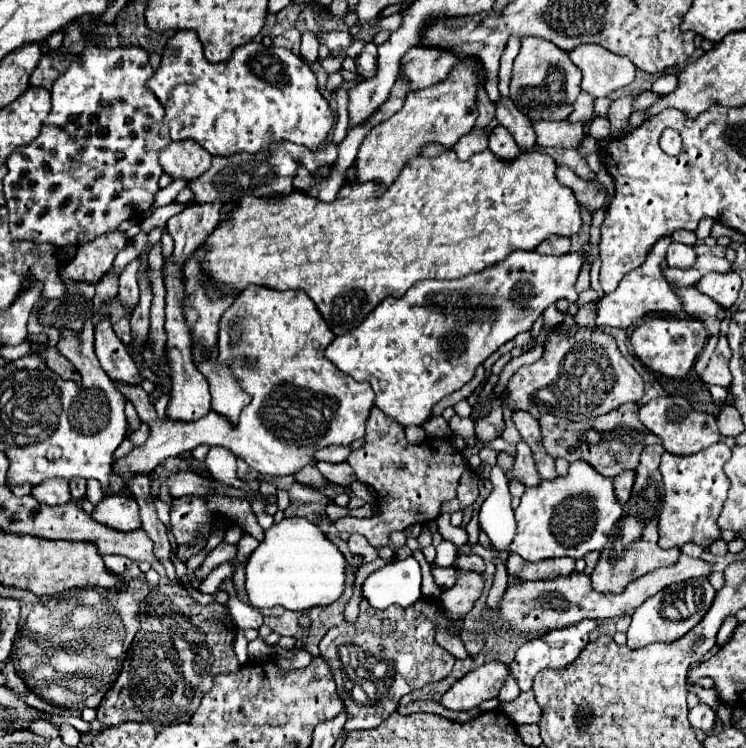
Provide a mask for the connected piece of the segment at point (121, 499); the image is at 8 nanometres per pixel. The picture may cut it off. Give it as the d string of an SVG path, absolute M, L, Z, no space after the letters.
M105 496L95 506L91 518L119 532L133 532L141 526L139 506L129 496Z

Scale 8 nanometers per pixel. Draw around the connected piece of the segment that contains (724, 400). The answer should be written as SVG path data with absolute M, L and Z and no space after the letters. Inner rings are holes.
M711 386L711 388L709 388L709 392L711 392L713 402L717 402L717 404L721 404L721 406L727 406L727 404L729 404L729 392L727 392L727 388Z

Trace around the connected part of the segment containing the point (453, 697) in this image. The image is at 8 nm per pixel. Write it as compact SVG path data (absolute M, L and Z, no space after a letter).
M487 662L461 680L457 680L439 700L441 706L447 710L467 712L477 708L481 702L489 698L497 698L501 684L505 682L505 676L509 674L509 668L503 662Z

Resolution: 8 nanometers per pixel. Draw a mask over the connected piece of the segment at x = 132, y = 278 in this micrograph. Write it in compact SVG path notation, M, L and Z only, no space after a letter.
M139 258L129 262L127 268L123 270L121 278L119 278L119 302L127 308L133 308L139 302L139 286L137 286L137 270L139 270Z

